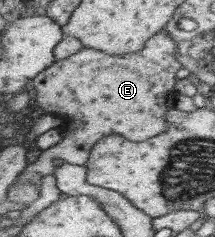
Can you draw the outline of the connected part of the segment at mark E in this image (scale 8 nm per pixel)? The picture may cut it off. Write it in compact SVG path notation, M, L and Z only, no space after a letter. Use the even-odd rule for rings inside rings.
M159 33L147 43L147 49L143 53L111 57L97 49L83 49L73 57L57 61L45 72L41 72L32 81L38 105L45 112L75 121L77 126L69 134L64 132L61 143L51 149L41 150L38 158L19 175L19 184L34 183L54 173L53 159L86 166L95 143L105 135L119 133L123 137L131 137L131 141L147 141L170 128L166 115L174 107L177 92L178 80L174 73L183 67L182 62L175 59L178 45L169 35Z

